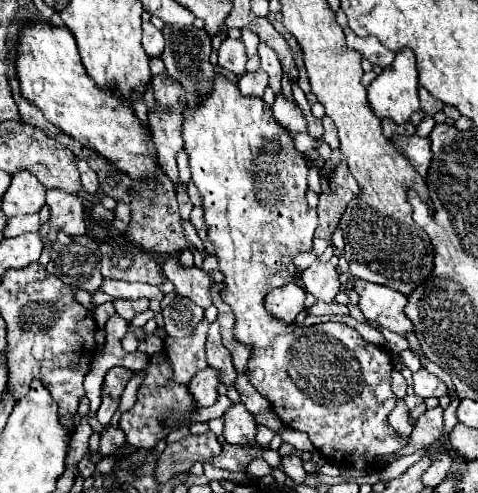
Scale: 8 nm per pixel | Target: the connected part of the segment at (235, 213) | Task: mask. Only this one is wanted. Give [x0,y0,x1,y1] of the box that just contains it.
[182,73,410,473]

